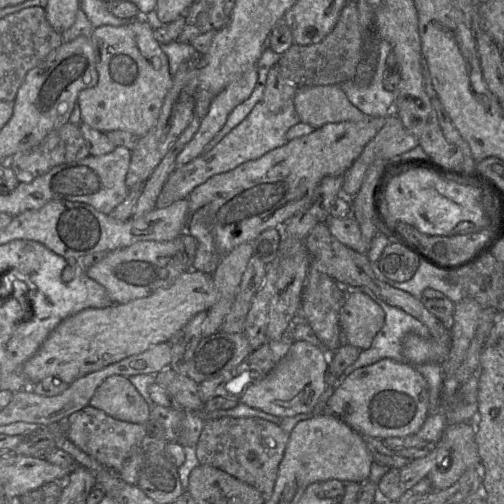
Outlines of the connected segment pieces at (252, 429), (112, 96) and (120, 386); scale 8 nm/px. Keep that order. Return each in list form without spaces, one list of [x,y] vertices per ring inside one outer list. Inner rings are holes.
[[[309,414],[283,417],[279,422],[260,418],[234,418],[229,416],[210,418],[196,443],[200,464],[210,464],[225,472],[252,481],[268,498],[276,500],[280,495],[279,466],[296,423],[308,419]]]
[[[143,17],[120,26],[101,26],[92,35],[100,41],[102,59],[97,83],[79,95],[80,122],[103,132],[125,131],[137,136],[144,136],[156,127],[163,126],[184,87],[185,75],[188,75],[189,81],[192,68],[190,64],[185,65],[185,57],[176,48],[176,42],[168,42],[166,28],[153,28]]]
[[[112,375],[97,388],[89,406],[130,423],[147,425],[150,404],[126,377]]]

